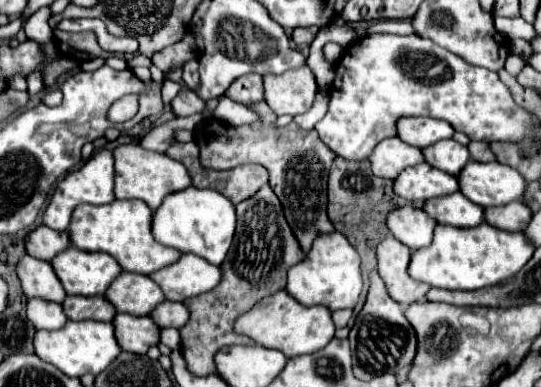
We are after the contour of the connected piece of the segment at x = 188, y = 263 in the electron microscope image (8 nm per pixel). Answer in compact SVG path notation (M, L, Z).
M182 254L170 268L152 272L150 278L162 288L166 300L184 302L184 298L208 292L220 282L220 268L194 254Z

